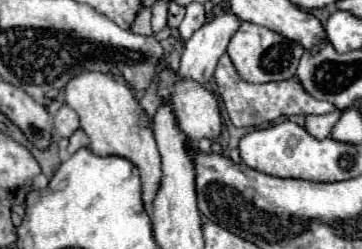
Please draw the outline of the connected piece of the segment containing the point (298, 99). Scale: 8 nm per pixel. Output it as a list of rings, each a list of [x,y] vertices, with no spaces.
[[[224,54],[216,66],[214,72],[216,84],[218,84],[218,92],[224,98],[224,106],[230,114],[230,120],[234,126],[260,126],[264,122],[276,120],[280,116],[292,116],[292,114],[326,114],[332,112],[334,106],[330,102],[324,100],[314,100],[312,96],[308,96],[304,92],[304,88],[300,86],[300,82],[296,80],[282,80],[282,82],[266,82],[266,84],[252,84],[252,82],[244,82],[238,74],[236,68],[232,64],[232,60],[228,58],[228,54]]]

